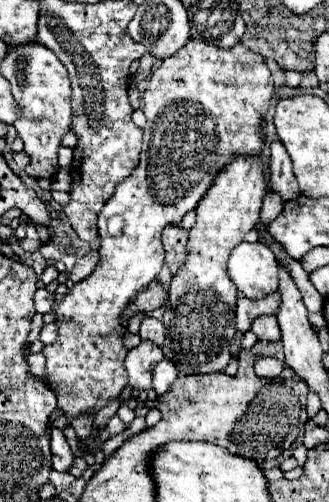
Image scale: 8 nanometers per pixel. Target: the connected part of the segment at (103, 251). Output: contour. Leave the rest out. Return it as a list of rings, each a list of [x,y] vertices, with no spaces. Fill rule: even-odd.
[[[191,38],[175,56],[159,62],[153,68],[147,90],[143,94],[143,112],[147,116],[147,124],[143,128],[143,150],[139,164],[131,176],[127,176],[117,186],[115,194],[107,200],[97,220],[101,238],[99,266],[89,278],[73,284],[71,292],[59,300],[55,308],[57,338],[53,344],[43,348],[47,360],[47,384],[57,396],[57,406],[69,420],[87,410],[101,410],[127,386],[127,370],[123,364],[127,350],[121,342],[125,330],[119,324],[119,316],[123,308],[137,296],[137,292],[141,292],[161,272],[165,258],[161,236],[165,226],[179,224],[183,216],[195,208],[195,204],[203,198],[203,192],[207,192],[211,186],[215,172],[219,172],[223,164],[231,162],[233,154],[251,154],[263,148],[259,124],[263,122],[263,116],[269,108],[273,90],[275,86],[265,58],[251,52],[241,42],[229,50],[223,50],[203,40]]]

